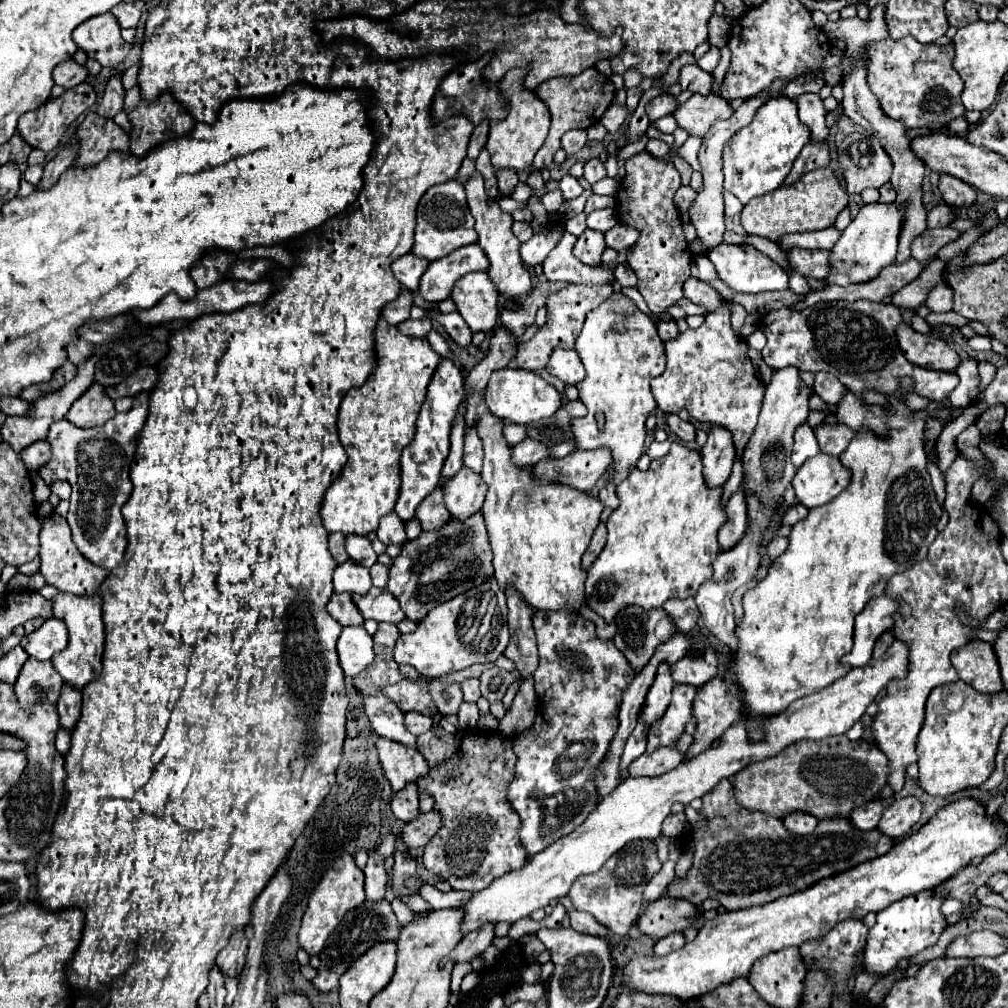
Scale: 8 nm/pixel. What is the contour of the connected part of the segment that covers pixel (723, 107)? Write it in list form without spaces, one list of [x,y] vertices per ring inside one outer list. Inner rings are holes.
[[[691,95],[687,103],[683,103],[681,107],[677,107],[677,111],[673,113],[679,127],[683,127],[689,135],[697,135],[703,137],[711,125],[719,119],[727,119],[731,117],[733,107],[729,105],[729,101],[725,101],[721,95]]]

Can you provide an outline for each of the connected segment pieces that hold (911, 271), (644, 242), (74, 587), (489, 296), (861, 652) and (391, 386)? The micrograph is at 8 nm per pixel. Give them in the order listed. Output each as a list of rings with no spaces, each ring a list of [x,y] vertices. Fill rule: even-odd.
[[[909,259],[905,263],[893,263],[887,265],[879,277],[867,281],[867,283],[857,283],[857,285],[847,285],[847,287],[839,287],[839,285],[827,285],[825,289],[819,291],[809,291],[805,295],[803,301],[791,305],[791,309],[795,311],[803,311],[819,301],[855,301],[855,299],[867,299],[867,301],[881,301],[887,295],[897,293],[901,287],[905,287],[907,283],[911,283],[921,271],[925,269],[925,265],[921,265],[915,259]]]
[[[643,151],[625,161],[627,175],[621,181],[617,193],[619,219],[639,231],[639,239],[627,253],[627,265],[637,275],[637,289],[645,297],[651,313],[665,313],[677,305],[683,297],[683,283],[689,277],[691,253],[687,251],[687,239],[683,235],[679,211],[673,203],[673,195],[679,189],[679,171],[671,161],[663,161]]]
[[[51,513],[47,519],[41,521],[41,549],[39,549],[39,559],[41,559],[41,573],[47,583],[55,585],[59,591],[67,593],[77,593],[77,595],[93,595],[103,579],[107,577],[107,571],[103,567],[93,565],[87,561],[75,547],[71,539],[71,529],[67,523],[63,523],[63,517],[59,513]]]
[[[471,273],[455,283],[455,289],[451,293],[451,299],[457,305],[457,311],[463,315],[467,325],[473,331],[491,331],[499,321],[499,297],[495,297],[495,287],[491,285],[491,277],[487,273]]]
[[[885,593],[871,599],[855,619],[855,645],[851,653],[843,657],[843,663],[849,663],[851,667],[867,665],[875,639],[893,629],[893,615],[897,609],[899,603]]]
[[[377,323],[377,369],[365,385],[351,389],[339,409],[339,439],[349,455],[343,473],[325,493],[321,517],[329,533],[369,535],[379,519],[393,511],[401,485],[401,451],[415,437],[415,421],[427,385],[441,361],[427,339],[407,337],[395,325]]]

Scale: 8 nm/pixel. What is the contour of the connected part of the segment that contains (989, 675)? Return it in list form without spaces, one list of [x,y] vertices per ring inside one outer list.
[[[973,639],[967,645],[951,653],[951,663],[959,673],[959,679],[977,689],[979,693],[1003,691],[999,663],[991,643]]]

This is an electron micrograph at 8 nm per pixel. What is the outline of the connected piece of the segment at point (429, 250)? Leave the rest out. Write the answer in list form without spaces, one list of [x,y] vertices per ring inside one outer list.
[[[447,181],[441,185],[433,185],[417,207],[417,227],[415,227],[415,245],[413,253],[417,257],[425,257],[429,261],[445,257],[447,253],[477,243],[477,233],[473,229],[473,217],[465,203],[465,189],[461,183]]]

